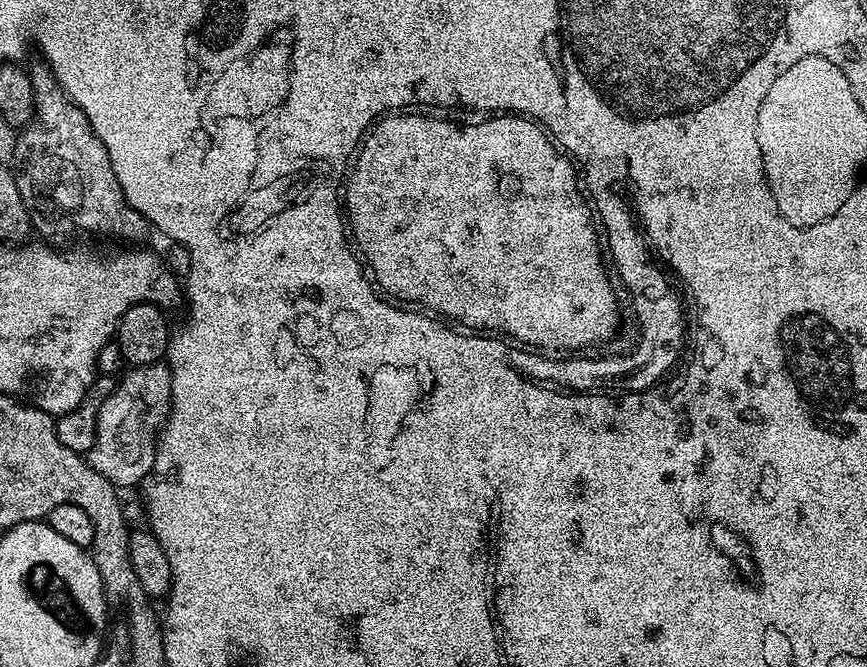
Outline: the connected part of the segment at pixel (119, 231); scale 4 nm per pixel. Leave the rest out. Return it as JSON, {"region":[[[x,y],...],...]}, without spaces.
{"region":[[[43,62],[30,68],[34,86],[36,114],[14,140],[14,175],[16,185],[22,194],[24,204],[32,211],[32,223],[37,233],[41,232],[53,245],[60,246],[63,240],[71,238],[75,232],[97,232],[100,236],[117,236],[120,240],[140,240],[150,225],[144,215],[128,205],[128,199],[118,186],[114,166],[106,146],[94,134],[84,111],[64,92],[64,87],[56,80],[52,69]]]}

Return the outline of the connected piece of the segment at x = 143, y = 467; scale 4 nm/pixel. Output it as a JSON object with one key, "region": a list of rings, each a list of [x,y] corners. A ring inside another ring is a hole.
{"region":[[[167,363],[145,364],[133,367],[128,371],[123,373],[124,381],[121,379],[117,383],[116,389],[102,402],[100,413],[96,416],[94,446],[86,453],[86,459],[92,468],[98,470],[98,474],[102,474],[102,478],[106,478],[120,490],[132,488],[136,483],[139,485],[152,475],[158,430],[163,429],[172,403],[172,369],[168,367]]]}

